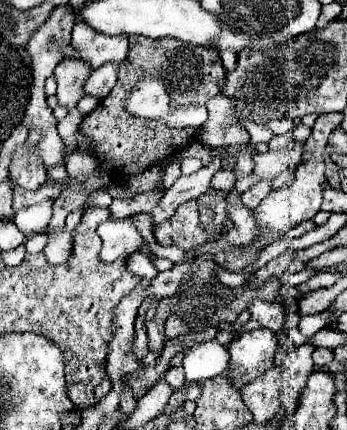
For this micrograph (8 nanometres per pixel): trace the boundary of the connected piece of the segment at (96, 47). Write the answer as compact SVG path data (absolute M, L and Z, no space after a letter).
M77 21L73 27L73 47L79 59L87 61L91 67L101 67L105 63L125 61L129 41L127 35L99 35L99 31L91 31L87 23Z

